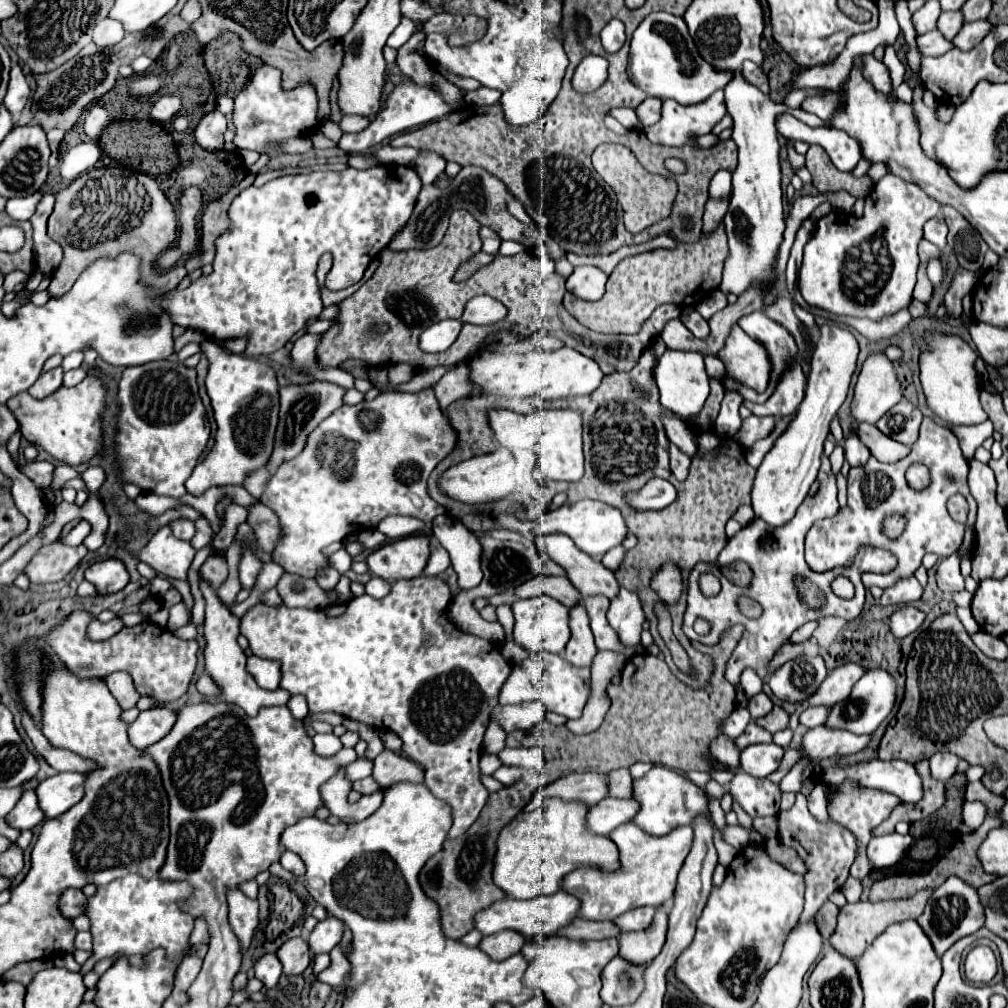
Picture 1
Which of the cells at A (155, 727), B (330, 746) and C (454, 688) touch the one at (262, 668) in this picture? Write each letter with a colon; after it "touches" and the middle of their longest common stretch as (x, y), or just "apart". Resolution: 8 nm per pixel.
A: apart
B: apart
C: touches (272, 659)

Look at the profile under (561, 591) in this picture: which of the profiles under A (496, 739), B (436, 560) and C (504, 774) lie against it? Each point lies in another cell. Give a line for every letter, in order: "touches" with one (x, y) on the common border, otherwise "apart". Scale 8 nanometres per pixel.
A: apart
B: apart
C: apart

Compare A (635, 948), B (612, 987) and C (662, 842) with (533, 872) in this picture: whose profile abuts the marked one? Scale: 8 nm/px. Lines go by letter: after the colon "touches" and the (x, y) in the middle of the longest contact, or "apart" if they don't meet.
A: apart
B: apart
C: touches (595, 867)

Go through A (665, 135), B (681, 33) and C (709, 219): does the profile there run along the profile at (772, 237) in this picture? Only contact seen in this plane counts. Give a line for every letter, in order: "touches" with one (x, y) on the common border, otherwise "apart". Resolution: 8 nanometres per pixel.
A: touches (724, 101)
B: touches (729, 80)
C: touches (727, 207)

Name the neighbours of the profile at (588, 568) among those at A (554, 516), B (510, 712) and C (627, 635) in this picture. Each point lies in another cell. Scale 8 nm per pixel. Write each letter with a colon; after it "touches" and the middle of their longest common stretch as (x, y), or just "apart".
A: touches (576, 546)
B: apart
C: touches (617, 594)

